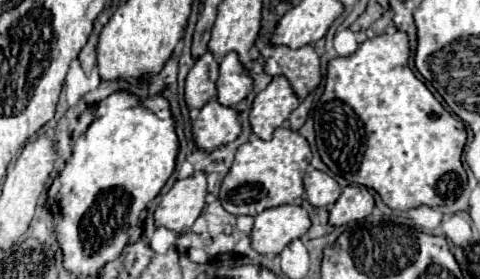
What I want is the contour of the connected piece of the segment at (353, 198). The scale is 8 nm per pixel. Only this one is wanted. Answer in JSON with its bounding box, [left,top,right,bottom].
[329,185,375,225]

